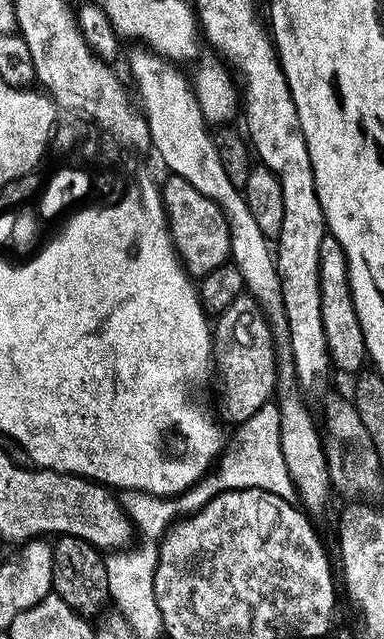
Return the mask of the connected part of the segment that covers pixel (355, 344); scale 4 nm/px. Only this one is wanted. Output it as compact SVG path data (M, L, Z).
M326 233L322 239L320 259L320 294L322 295L322 321L324 334L327 337L329 358L336 366L346 372L357 374L367 362L364 331L361 329L356 308L353 305L352 291L348 281L348 261L345 251L334 237Z

